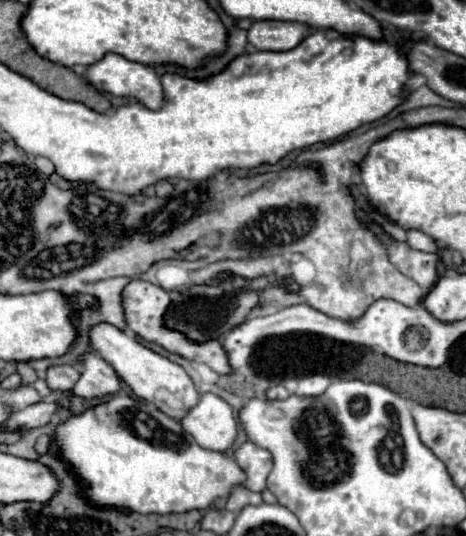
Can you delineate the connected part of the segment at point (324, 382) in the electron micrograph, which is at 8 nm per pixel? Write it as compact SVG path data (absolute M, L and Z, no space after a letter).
M312 374L312 376L304 376L300 382L298 382L298 388L296 388L296 394L298 396L320 396L330 384L330 378L328 376L322 376L322 374Z

